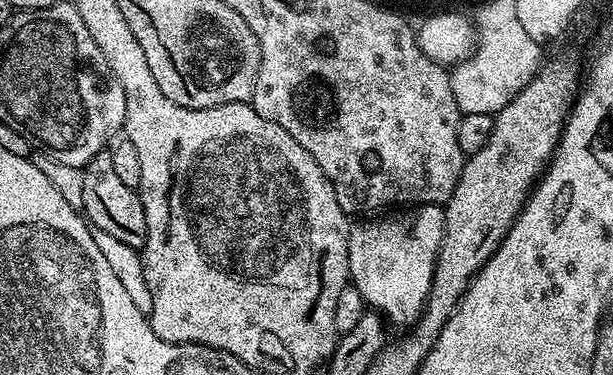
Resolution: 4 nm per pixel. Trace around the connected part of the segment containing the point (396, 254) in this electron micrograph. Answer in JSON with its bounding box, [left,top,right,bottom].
[347,203,445,325]

